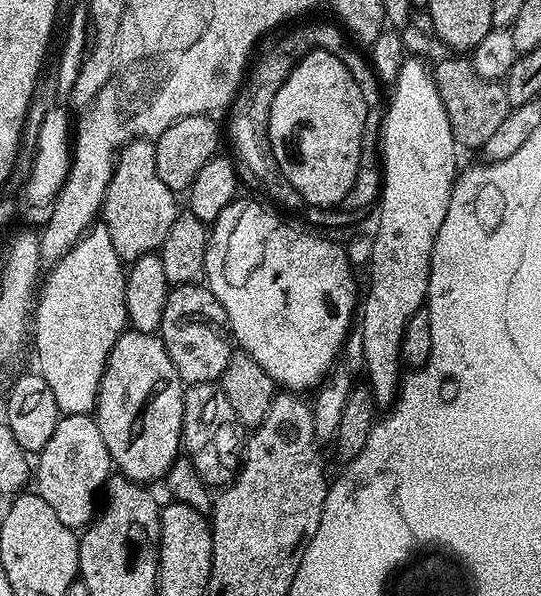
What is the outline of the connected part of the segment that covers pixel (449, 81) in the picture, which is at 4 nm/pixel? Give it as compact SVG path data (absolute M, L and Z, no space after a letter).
M463 55L447 56L437 65L434 64L436 89L440 91L440 99L443 100L448 122L451 123L452 137L456 139L457 145L464 150L477 151L487 143L511 110L505 86L498 80L477 75L470 58Z

